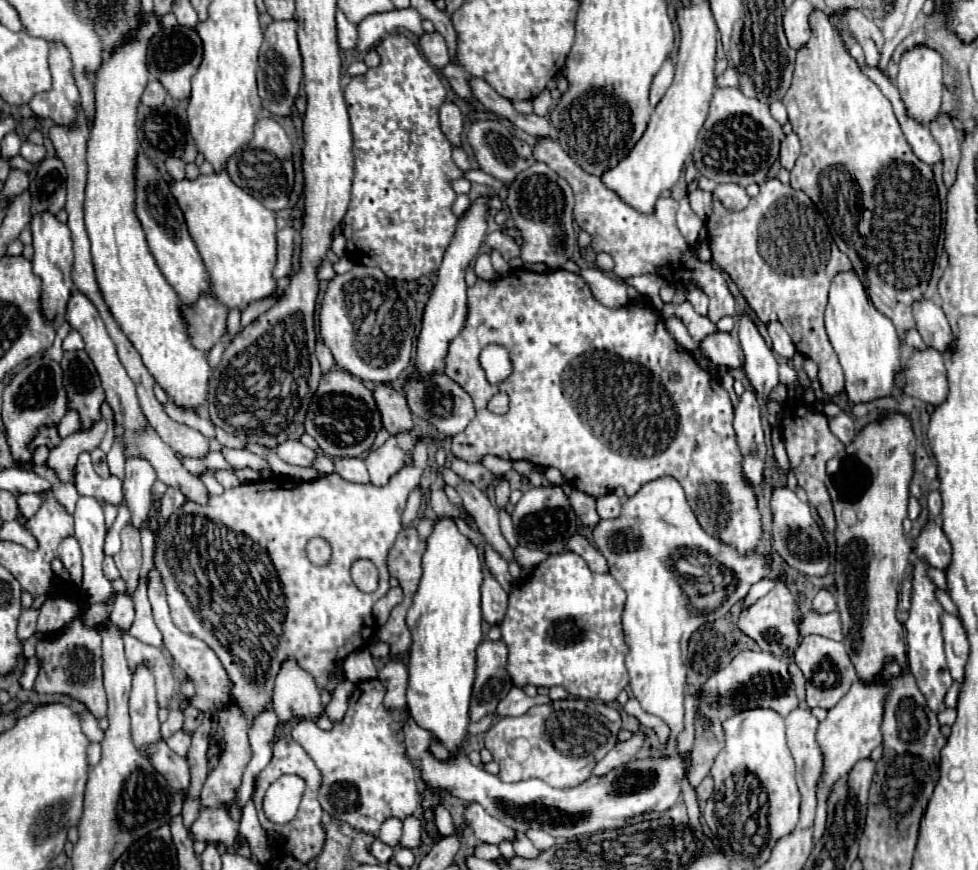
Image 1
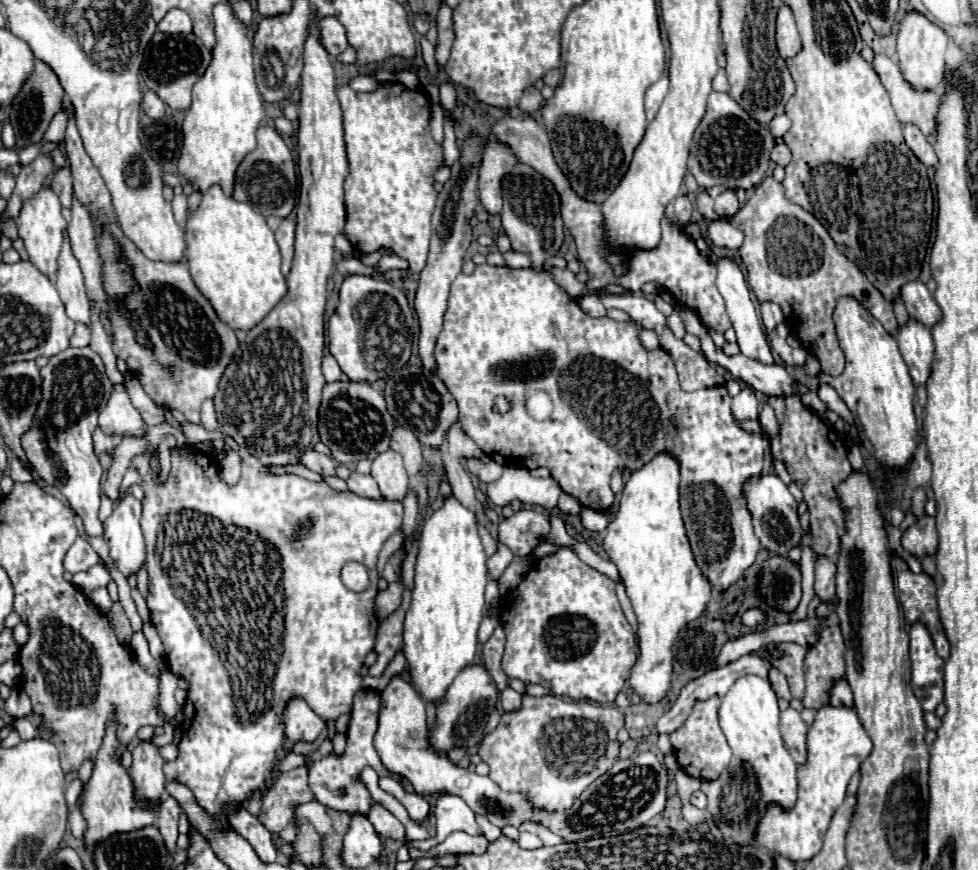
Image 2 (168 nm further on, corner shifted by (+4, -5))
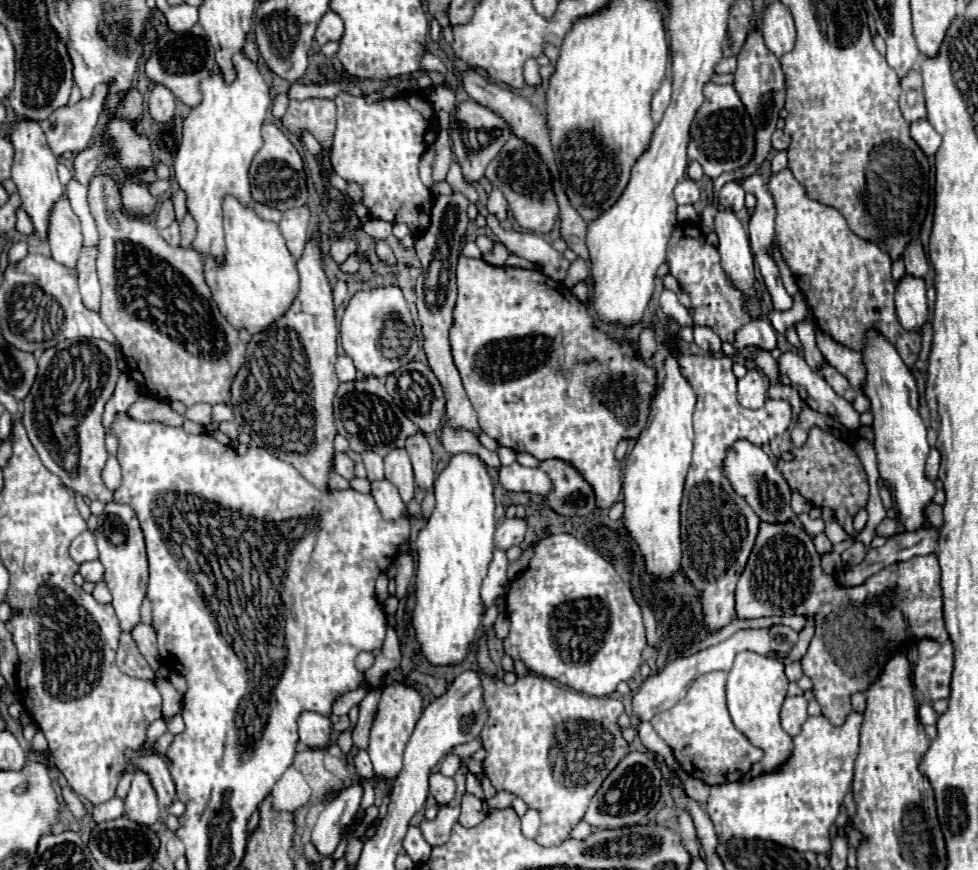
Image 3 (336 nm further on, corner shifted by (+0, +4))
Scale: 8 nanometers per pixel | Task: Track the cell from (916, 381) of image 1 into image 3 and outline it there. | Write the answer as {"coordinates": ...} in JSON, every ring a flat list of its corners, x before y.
{"coordinates":[[904,274,896,282,896,316,900,324,908,330,920,330,928,318,928,298,926,298,926,280]]}

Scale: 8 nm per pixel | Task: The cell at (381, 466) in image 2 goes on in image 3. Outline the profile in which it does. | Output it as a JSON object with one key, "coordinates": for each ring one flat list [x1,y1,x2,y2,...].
{"coordinates":[[404,448,390,452,384,458,384,466,386,466,386,480,398,488,402,500,408,504,414,498,414,474,408,452]]}

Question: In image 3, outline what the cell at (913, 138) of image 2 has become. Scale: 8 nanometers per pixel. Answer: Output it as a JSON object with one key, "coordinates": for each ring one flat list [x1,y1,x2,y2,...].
{"coordinates":[[926,118,910,124,910,136,922,148,922,152,926,156,932,156,940,148,940,142,942,142,940,134,930,126,930,122]]}

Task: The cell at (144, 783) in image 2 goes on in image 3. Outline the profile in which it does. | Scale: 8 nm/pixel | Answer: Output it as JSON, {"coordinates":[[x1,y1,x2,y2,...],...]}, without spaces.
{"coordinates":[[136,772,132,780,132,788,126,796,126,816,142,826,154,826,160,816,160,806,156,800,156,792,144,776,144,772]]}

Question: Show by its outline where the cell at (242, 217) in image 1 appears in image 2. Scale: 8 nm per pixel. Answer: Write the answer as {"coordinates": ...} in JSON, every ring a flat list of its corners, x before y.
{"coordinates":[[212,185,208,191,204,191,200,205,188,215,186,259,196,287,200,289,200,293,204,293,204,297,208,297,218,317,232,329,248,331,258,325,286,293,286,279,280,273,280,251,274,241,274,233,266,225,266,219,250,205,224,195,218,185]]}

